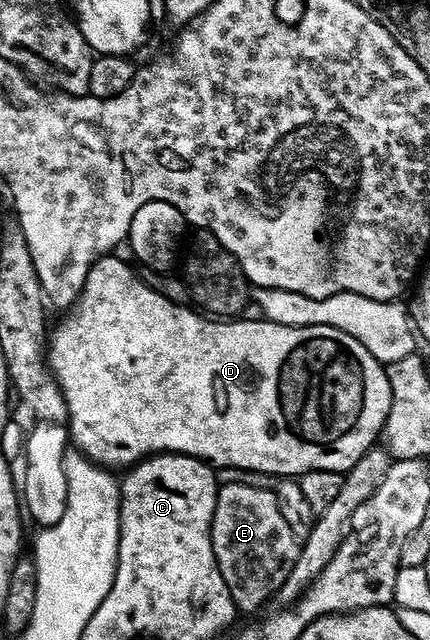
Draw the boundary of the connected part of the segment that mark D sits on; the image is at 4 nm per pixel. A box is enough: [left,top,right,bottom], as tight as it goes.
[46,253,392,477]

